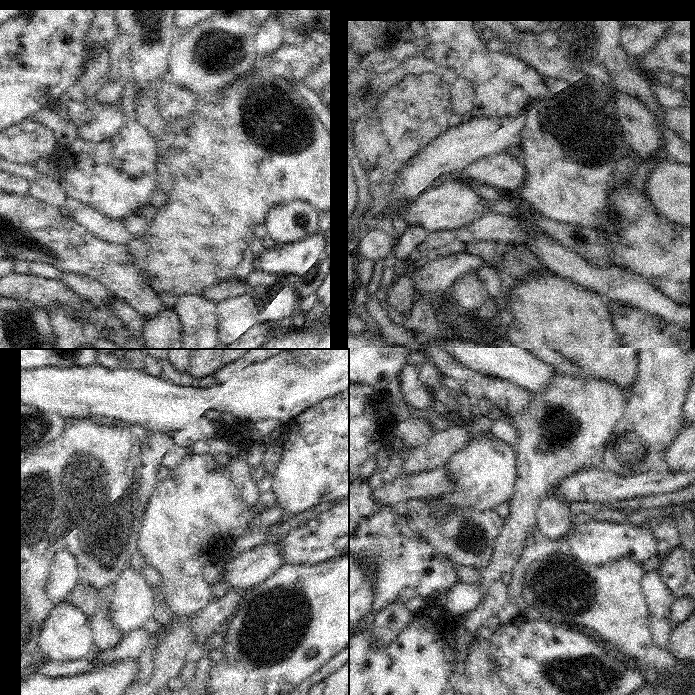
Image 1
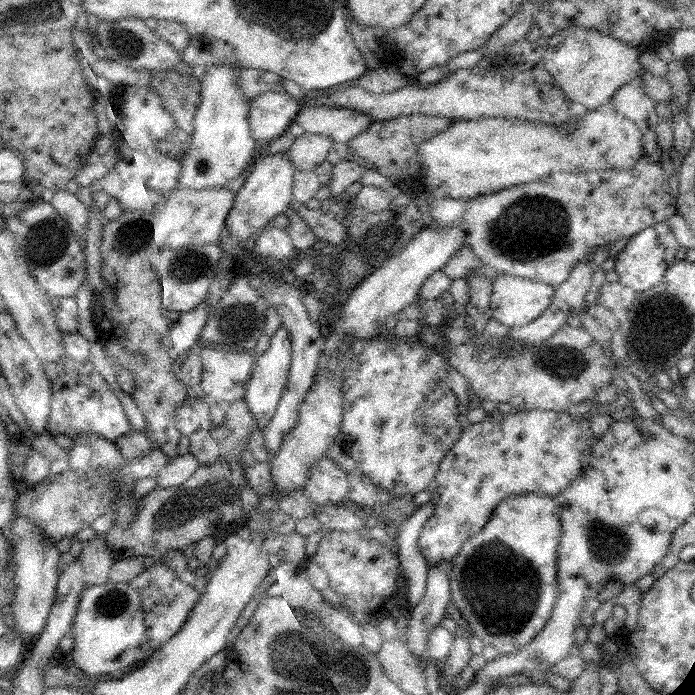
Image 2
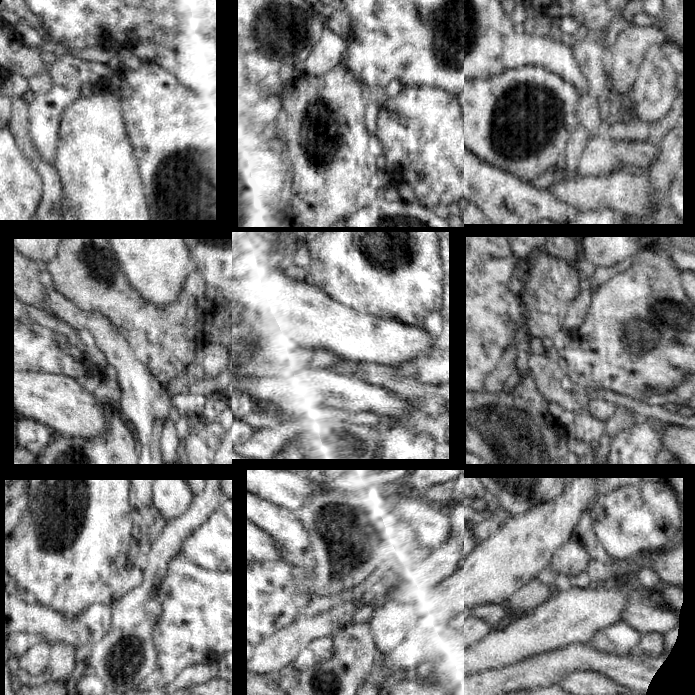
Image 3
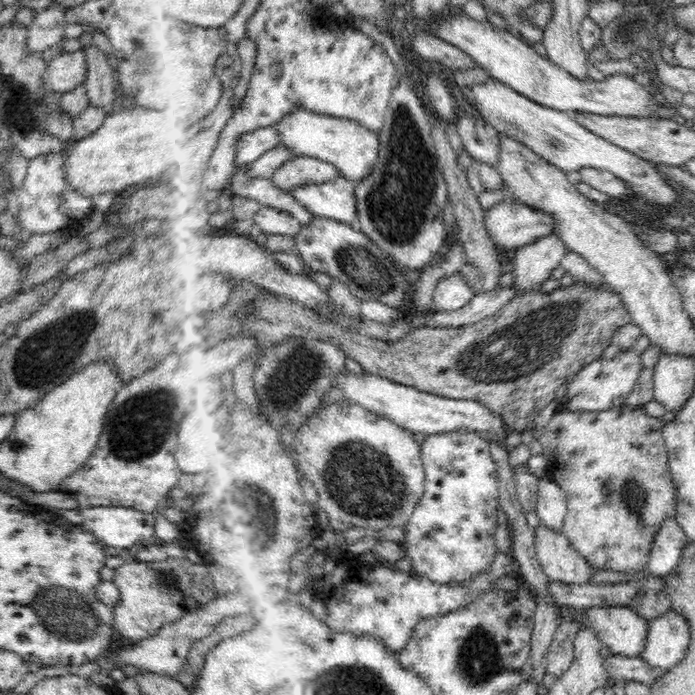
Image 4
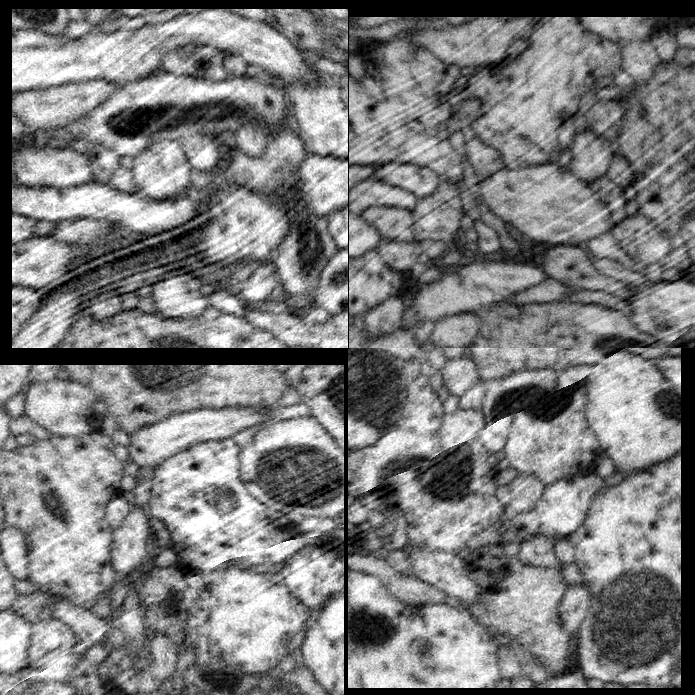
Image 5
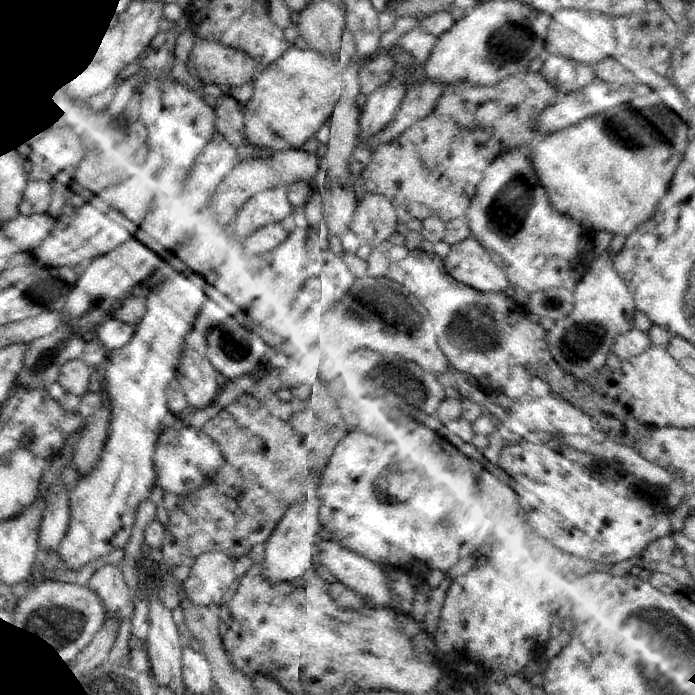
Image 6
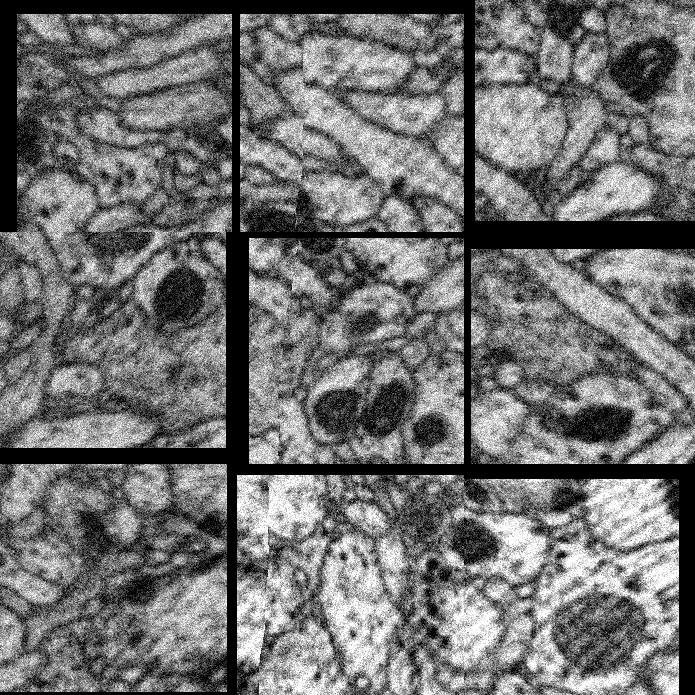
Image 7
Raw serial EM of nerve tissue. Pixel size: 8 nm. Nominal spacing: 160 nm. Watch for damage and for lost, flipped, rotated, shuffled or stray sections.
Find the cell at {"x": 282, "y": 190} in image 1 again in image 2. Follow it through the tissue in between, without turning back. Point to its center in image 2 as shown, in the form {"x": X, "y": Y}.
{"x": 140, "y": 248}

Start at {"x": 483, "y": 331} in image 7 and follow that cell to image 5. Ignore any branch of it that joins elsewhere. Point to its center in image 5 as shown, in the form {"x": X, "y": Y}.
{"x": 456, "y": 331}

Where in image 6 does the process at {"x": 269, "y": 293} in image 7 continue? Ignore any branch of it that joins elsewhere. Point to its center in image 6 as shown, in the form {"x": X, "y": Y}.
{"x": 381, "y": 312}

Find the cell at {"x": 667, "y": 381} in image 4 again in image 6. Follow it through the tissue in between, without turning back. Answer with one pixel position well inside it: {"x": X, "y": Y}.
{"x": 196, "y": 673}

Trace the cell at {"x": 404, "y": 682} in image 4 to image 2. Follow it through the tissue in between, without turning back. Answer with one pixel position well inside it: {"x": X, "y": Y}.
{"x": 637, "y": 464}

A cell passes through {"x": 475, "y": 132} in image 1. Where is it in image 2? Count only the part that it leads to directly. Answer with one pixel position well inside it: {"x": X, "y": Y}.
{"x": 224, "y": 147}

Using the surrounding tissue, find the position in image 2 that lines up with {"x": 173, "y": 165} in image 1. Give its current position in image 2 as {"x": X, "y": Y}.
{"x": 96, "y": 350}

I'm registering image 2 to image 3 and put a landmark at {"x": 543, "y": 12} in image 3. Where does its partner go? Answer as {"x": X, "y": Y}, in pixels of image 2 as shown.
{"x": 592, "y": 632}

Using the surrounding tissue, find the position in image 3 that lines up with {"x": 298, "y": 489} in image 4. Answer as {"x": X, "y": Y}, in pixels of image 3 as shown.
{"x": 348, "y": 207}

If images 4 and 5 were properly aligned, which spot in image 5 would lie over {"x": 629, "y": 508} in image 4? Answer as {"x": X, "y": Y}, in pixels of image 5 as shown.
{"x": 41, "y": 529}

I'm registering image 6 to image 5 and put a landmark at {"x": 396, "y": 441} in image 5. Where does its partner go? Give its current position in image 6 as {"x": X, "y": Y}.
{"x": 439, "y": 318}

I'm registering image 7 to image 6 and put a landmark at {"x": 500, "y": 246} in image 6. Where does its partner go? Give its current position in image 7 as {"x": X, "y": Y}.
{"x": 534, "y": 441}

